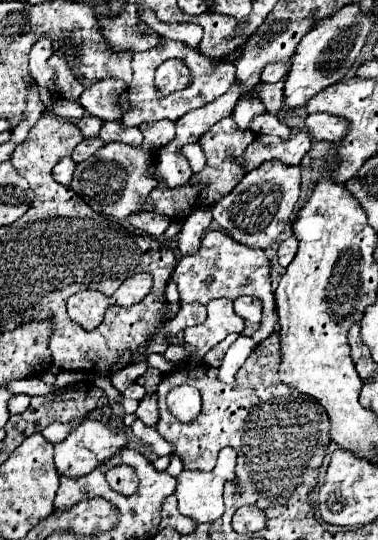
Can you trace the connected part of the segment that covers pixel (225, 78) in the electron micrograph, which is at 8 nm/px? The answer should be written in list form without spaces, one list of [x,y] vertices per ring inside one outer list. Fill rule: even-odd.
[[[162,38],[158,42],[158,46],[146,50],[146,52],[136,52],[134,60],[132,60],[132,70],[134,70],[134,80],[128,86],[128,98],[130,98],[132,110],[126,112],[120,118],[120,122],[122,122],[124,128],[128,128],[128,126],[140,126],[144,122],[158,122],[158,120],[164,120],[164,118],[178,120],[186,112],[190,112],[194,108],[202,108],[202,104],[208,104],[214,98],[222,96],[232,86],[232,82],[234,82],[234,66],[232,64],[224,64],[224,62],[218,62],[218,60],[202,58],[202,54],[198,50],[190,50],[182,42],[174,42],[174,40],[166,40],[166,38]],[[172,58],[184,60],[186,66],[192,70],[194,80],[192,80],[192,84],[186,90],[174,92],[174,94],[162,98],[162,96],[158,96],[158,90],[154,86],[154,70],[162,62],[172,60]]]

